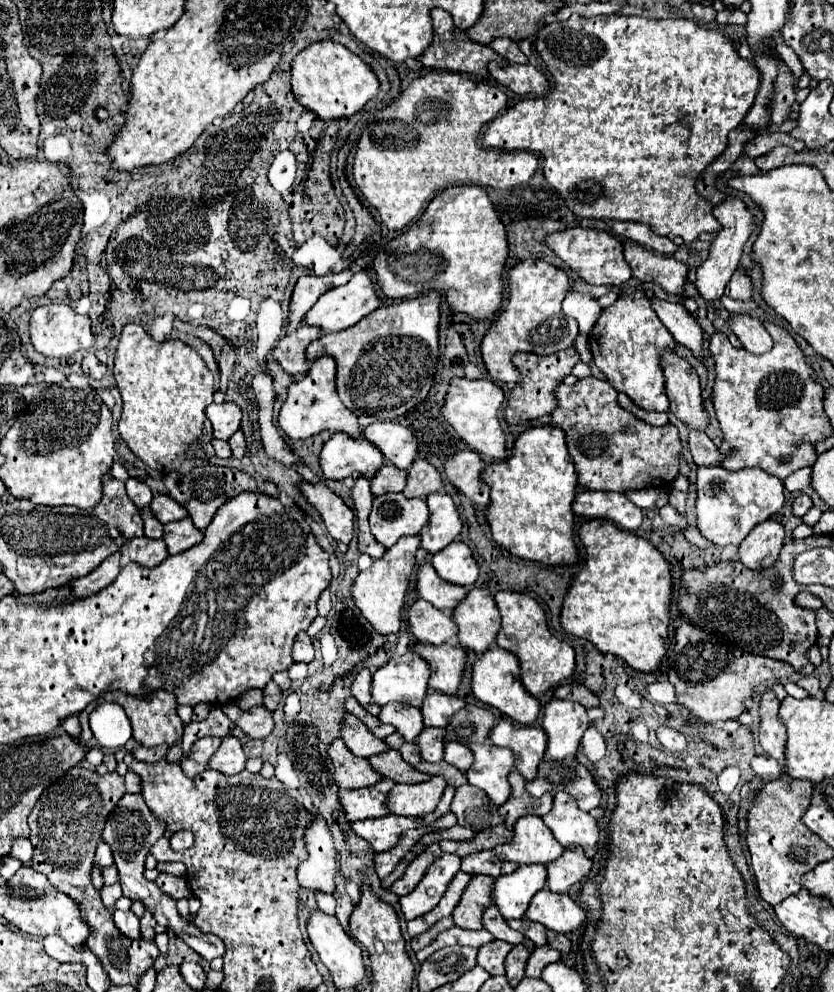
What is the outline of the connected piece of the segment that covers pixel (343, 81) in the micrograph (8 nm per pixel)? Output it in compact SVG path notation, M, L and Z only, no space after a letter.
M325 40L301 50L291 64L291 86L301 106L323 120L339 120L357 114L379 92L375 72L345 46Z

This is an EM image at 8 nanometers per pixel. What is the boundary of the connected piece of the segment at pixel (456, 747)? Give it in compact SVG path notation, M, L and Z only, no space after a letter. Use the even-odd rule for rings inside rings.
M449 742L445 746L445 760L453 766L457 766L461 772L467 772L471 768L473 762L473 754L469 752L467 746L457 744L457 742Z

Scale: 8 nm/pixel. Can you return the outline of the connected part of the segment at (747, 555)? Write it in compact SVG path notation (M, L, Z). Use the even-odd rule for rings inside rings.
M775 520L757 524L739 546L739 560L751 568L761 570L773 566L783 548L783 526Z

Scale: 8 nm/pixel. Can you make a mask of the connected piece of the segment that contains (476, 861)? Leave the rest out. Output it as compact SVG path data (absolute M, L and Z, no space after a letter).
M477 852L477 854L469 854L463 858L461 862L461 870L475 876L475 874L485 874L491 878L499 878L507 872L513 872L517 868L517 864L511 862L503 862L499 858L495 858L493 852Z

